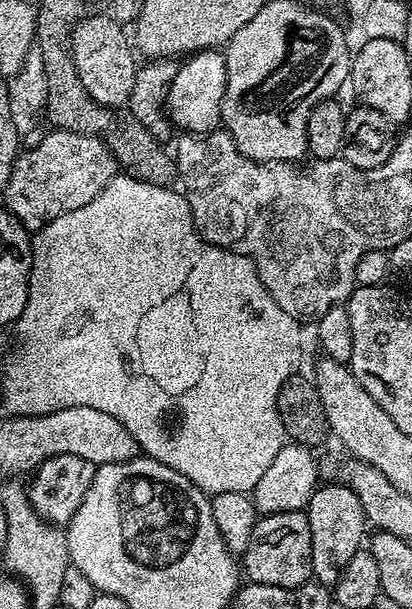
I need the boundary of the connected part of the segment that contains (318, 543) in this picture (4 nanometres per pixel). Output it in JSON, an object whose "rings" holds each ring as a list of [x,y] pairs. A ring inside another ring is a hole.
{"rings":[[[333,482],[333,484],[321,483],[317,487],[316,492],[310,498],[306,515],[310,522],[310,562],[312,563],[312,580],[318,584],[326,584],[334,586],[338,582],[338,578],[342,574],[342,570],[346,570],[346,566],[350,563],[350,558],[354,558],[354,554],[361,551],[363,542],[366,540],[366,532],[364,536],[364,528],[366,529],[366,521],[364,511],[362,510],[362,502],[358,498],[358,494],[354,490],[350,490],[347,484]]]}

